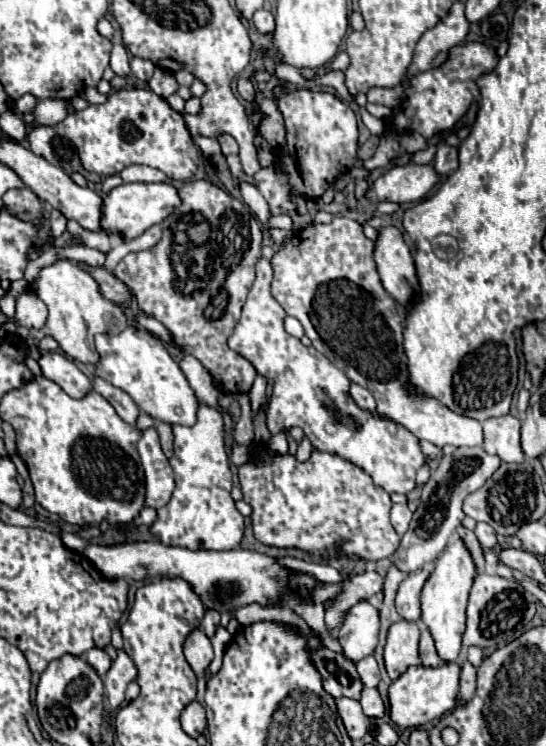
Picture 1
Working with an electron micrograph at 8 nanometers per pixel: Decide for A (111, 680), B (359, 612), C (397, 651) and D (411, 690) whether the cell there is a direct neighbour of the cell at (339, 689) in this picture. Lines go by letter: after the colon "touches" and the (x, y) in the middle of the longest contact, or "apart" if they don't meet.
A: apart
B: touches (347, 658)
C: apart
D: apart

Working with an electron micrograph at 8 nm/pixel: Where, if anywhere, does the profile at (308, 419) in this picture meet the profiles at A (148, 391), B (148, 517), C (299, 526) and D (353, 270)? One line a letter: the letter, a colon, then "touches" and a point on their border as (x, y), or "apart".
A: apart
B: apart
C: touches (355, 465)
D: touches (331, 362)

